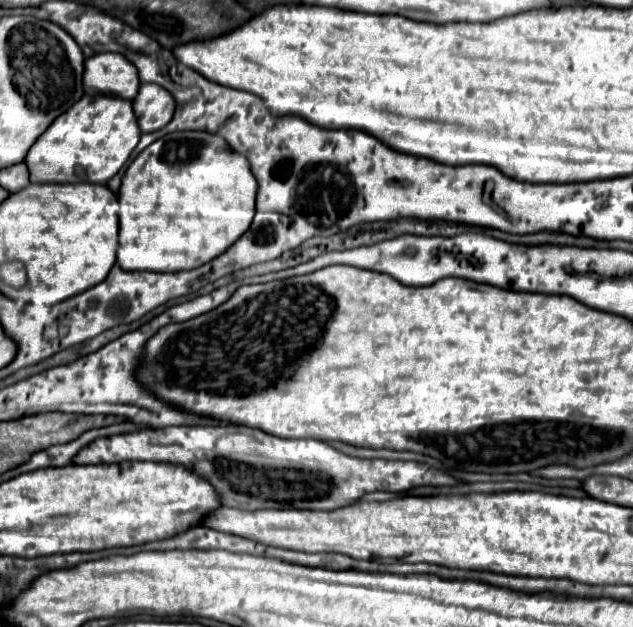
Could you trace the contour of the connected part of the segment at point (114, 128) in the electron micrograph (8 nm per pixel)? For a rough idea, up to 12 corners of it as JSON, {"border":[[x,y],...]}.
{"border":[[85,94],[31,146],[31,182],[107,184],[141,138],[131,100]]}

